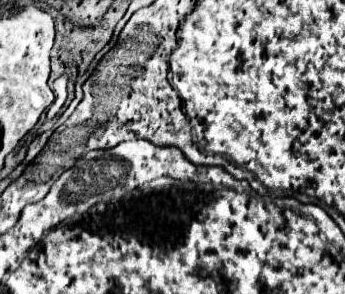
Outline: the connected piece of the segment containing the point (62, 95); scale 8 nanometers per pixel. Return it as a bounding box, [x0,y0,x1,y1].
[47,75,67,119]

